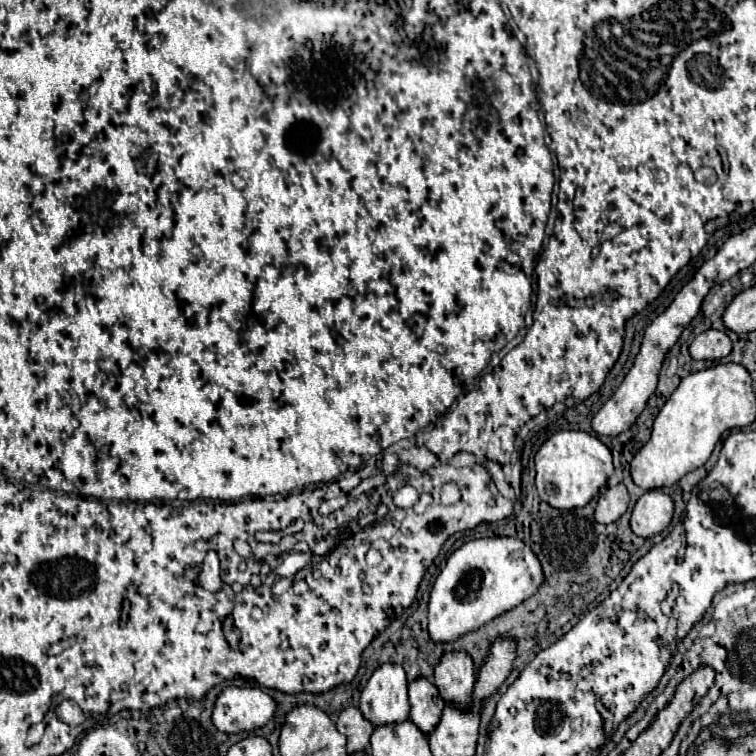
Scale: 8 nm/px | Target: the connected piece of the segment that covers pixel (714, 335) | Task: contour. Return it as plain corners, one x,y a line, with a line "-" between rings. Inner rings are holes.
707,330
693,340
693,344
689,346
689,352
691,352
691,358
695,360
721,360
729,356
731,348
733,344
725,332

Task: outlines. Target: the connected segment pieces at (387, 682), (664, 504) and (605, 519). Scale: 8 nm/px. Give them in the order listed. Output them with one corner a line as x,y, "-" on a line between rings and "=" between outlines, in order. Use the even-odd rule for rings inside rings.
395,664
377,668
361,694
359,710
373,726
405,722
409,718
405,670
=
649,490
637,500
633,508
631,530
641,538
651,538
671,524
673,510
675,504
671,496
661,490
=
623,484
611,486
599,498
599,504
595,510
595,520
603,522
603,524
615,522
627,512
627,506
629,506
629,492
625,490
625,486

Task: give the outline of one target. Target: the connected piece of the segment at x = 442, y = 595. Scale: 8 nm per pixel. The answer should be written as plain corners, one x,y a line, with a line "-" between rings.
479,538
463,544
451,554
445,570
433,584
429,598
429,636
433,642
455,642
467,632
475,632
497,616
523,604
543,584
543,568
533,550
519,538

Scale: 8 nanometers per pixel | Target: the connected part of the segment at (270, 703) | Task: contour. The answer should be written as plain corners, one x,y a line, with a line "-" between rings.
225,688
213,710
213,724
225,734
253,732
265,726
275,714
275,700
261,688

